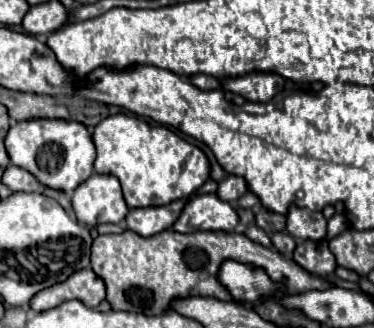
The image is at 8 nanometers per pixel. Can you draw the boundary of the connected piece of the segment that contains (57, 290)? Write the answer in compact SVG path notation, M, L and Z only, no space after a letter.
M80 270L74 272L66 282L60 282L52 288L38 292L32 298L30 308L42 312L60 306L66 300L80 300L88 308L96 308L104 298L106 298L104 282L92 270Z

